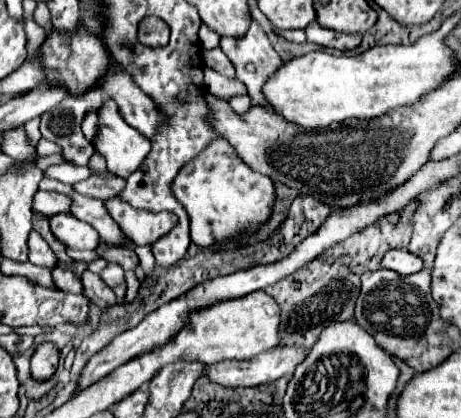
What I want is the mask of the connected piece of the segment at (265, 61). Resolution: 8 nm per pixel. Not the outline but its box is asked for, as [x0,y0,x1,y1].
[219,19,283,105]

